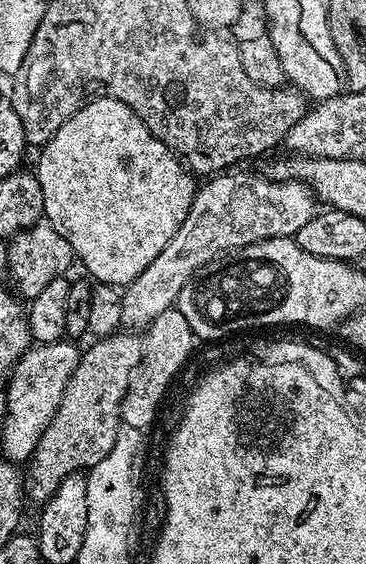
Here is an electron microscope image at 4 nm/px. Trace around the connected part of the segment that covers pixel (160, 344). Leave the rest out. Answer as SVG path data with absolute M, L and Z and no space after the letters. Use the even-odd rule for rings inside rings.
M173 307L162 311L158 319L151 321L147 329L143 330L142 340L144 342L142 359L132 373L128 393L122 399L120 419L125 425L148 431L151 430L152 420L160 409L160 400L163 399L168 384L175 379L176 372L187 363L188 356L192 353L194 334L190 323L186 323L186 315L182 315L178 307Z

